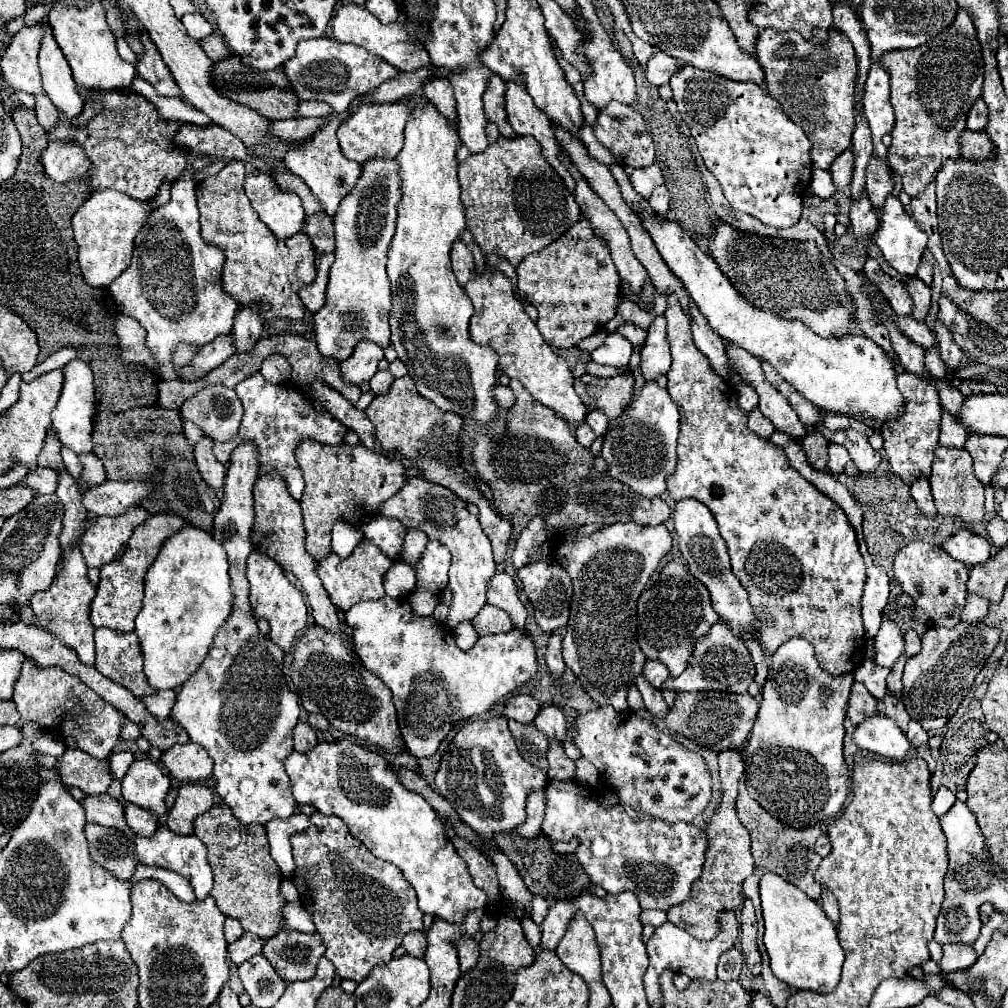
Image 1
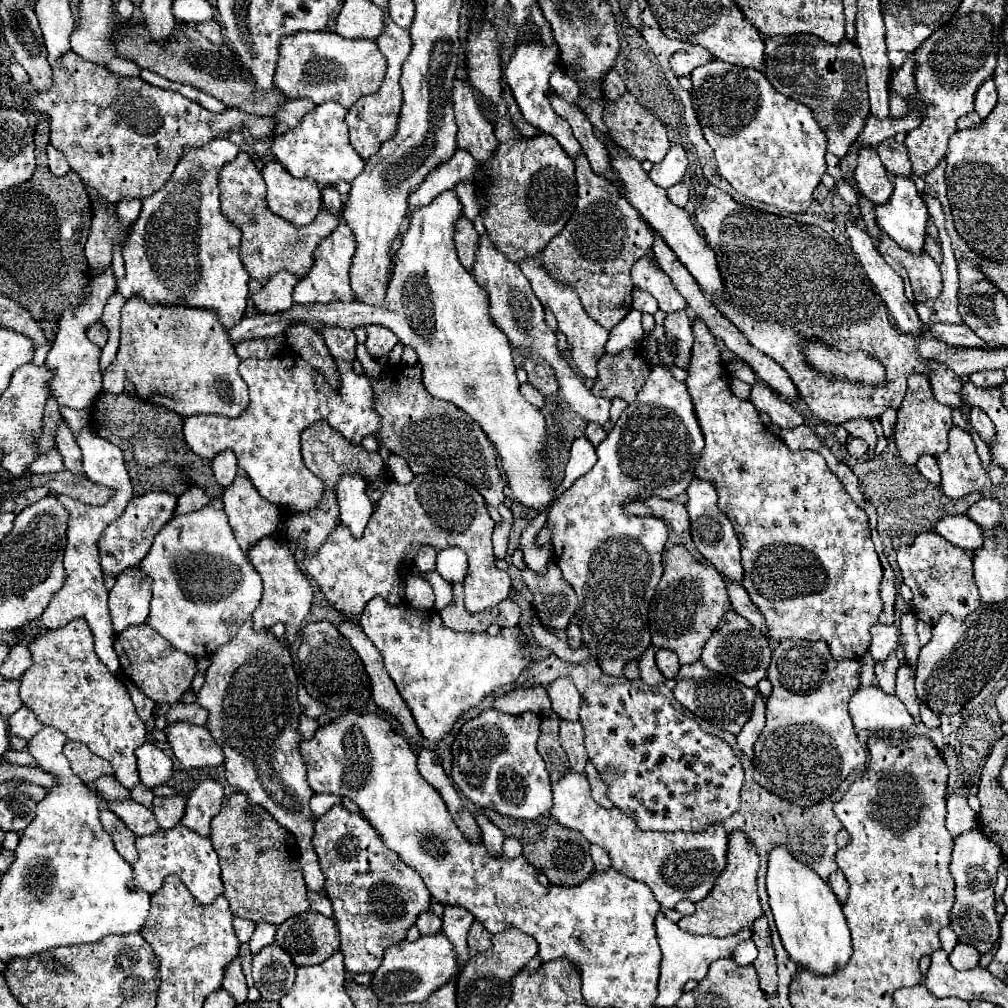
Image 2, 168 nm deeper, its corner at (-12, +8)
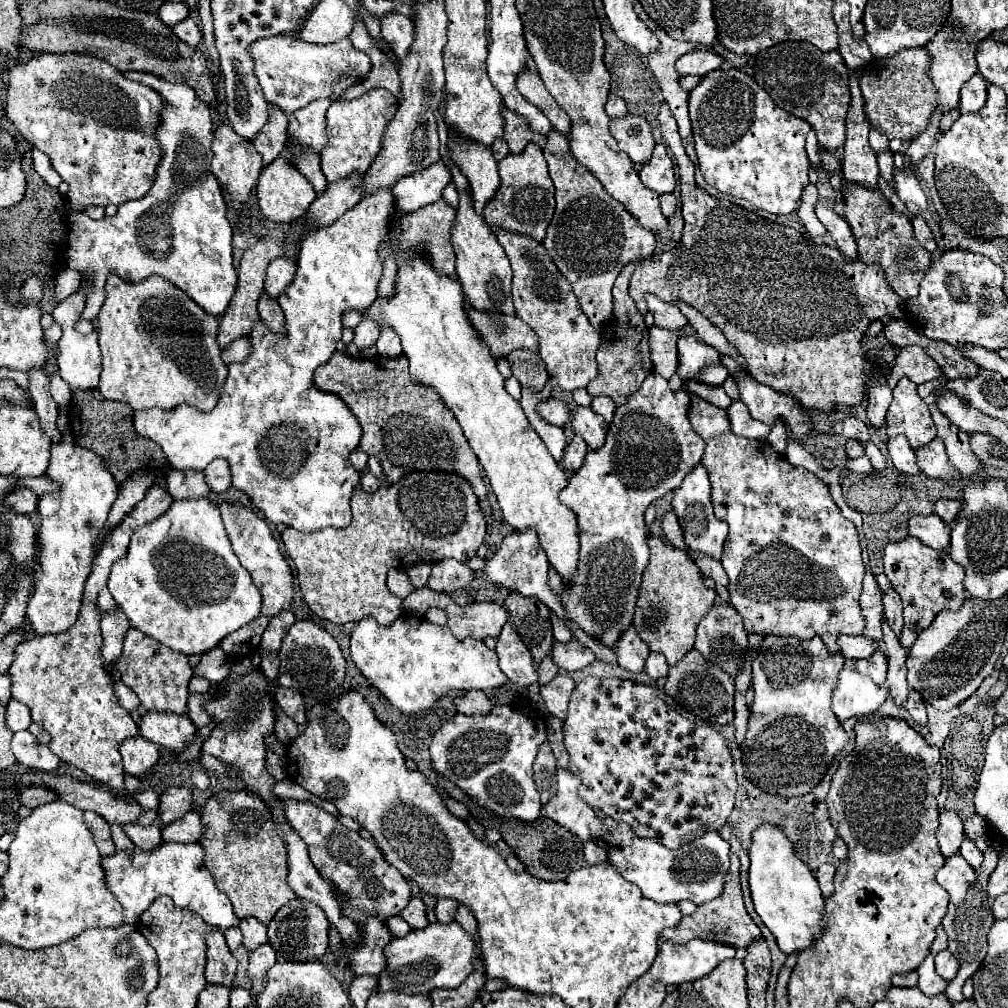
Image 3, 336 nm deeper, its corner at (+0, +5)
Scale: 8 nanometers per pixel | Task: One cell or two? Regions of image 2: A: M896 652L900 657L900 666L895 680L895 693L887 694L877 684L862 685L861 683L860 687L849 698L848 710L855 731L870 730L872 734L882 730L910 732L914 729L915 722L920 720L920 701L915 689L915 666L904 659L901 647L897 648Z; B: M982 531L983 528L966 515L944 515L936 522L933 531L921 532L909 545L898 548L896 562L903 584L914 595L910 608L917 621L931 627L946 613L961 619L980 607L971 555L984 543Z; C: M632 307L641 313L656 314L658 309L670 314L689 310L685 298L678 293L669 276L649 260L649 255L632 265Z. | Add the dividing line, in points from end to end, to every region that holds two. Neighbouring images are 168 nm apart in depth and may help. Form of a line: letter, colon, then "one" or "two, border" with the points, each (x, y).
A: two, border (895, 693), (905, 707), (915, 721)
B: two, border (933, 531), (952, 543), (971, 554)
C: two, border (634, 287), (645, 289), (655, 299), (659, 308)

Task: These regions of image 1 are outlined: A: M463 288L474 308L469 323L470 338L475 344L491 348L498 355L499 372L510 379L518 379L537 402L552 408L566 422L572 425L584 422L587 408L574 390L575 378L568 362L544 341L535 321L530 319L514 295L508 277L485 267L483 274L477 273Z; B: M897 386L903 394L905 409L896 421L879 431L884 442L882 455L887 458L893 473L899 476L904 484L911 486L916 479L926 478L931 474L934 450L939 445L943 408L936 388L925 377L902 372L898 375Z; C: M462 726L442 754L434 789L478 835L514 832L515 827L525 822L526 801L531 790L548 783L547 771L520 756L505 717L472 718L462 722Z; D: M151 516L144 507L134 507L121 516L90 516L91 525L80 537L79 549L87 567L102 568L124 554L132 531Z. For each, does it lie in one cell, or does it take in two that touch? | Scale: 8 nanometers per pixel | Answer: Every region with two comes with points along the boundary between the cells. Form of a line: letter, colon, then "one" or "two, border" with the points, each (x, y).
A: one
B: one
C: one
D: one

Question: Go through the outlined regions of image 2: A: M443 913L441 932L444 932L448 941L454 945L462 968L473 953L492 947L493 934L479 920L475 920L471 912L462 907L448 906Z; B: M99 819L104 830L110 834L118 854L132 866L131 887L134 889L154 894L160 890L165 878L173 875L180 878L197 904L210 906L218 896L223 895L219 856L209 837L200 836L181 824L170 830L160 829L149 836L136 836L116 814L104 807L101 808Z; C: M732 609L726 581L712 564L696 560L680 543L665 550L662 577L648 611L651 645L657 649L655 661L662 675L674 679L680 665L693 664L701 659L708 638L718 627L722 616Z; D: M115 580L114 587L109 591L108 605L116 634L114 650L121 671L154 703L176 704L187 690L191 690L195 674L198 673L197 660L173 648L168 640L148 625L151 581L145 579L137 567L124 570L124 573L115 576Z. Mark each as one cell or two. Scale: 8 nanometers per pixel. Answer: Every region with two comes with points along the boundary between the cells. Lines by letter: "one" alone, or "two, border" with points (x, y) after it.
A: two, border (474, 919), (469, 925), (466, 934), (466, 943), (472, 953)
B: two, border (137, 836), (134, 839), (137, 857), (131, 865)
C: two, border (657, 649), (670, 649), (677, 656), (681, 664)
D: two, border (146, 623), (129, 625), (116, 634)

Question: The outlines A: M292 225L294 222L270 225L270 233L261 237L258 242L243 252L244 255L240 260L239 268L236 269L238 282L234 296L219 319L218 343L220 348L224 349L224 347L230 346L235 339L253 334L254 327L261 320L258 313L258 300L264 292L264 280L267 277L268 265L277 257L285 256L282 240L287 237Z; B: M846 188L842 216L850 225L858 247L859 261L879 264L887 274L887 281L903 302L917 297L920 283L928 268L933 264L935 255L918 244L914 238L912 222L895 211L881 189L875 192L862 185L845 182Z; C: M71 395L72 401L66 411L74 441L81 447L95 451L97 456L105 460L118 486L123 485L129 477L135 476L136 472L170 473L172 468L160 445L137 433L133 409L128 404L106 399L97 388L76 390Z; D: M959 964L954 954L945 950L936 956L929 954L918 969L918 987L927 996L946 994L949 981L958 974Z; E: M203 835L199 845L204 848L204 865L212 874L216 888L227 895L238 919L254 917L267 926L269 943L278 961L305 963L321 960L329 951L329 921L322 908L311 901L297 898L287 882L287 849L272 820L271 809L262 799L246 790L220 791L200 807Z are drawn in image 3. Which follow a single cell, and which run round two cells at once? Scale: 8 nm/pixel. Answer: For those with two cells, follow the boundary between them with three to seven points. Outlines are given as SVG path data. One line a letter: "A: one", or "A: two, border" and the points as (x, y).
A: one
B: one
C: one
D: two, border (935, 956), (935, 970), (948, 981)
E: two, border (296, 898), (284, 904), (273, 915), (267, 926)

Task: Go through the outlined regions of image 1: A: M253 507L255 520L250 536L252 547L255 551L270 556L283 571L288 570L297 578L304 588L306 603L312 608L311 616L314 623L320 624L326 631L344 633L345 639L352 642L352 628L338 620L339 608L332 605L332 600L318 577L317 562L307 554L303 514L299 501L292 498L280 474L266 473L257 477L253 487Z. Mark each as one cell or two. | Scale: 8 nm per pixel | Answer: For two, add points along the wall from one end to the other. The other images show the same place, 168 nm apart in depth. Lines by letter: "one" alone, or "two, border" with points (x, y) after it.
A: one

